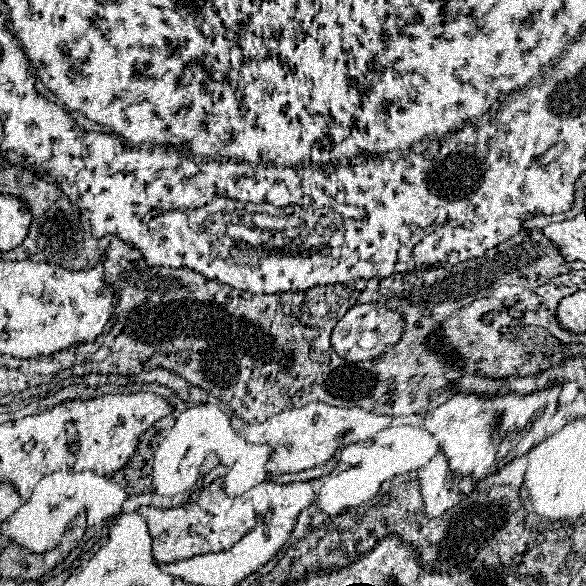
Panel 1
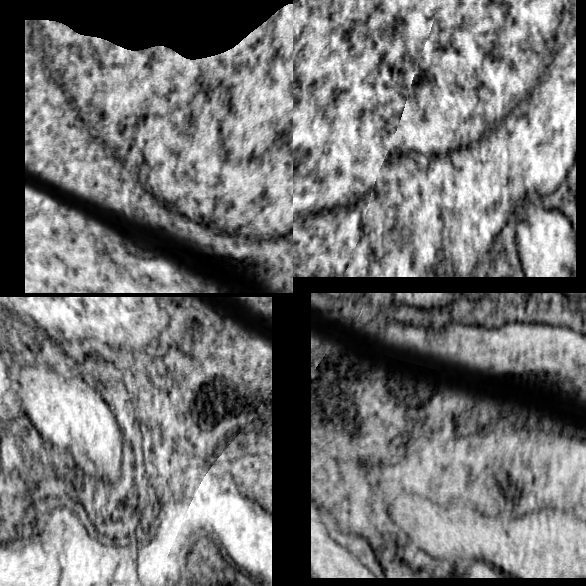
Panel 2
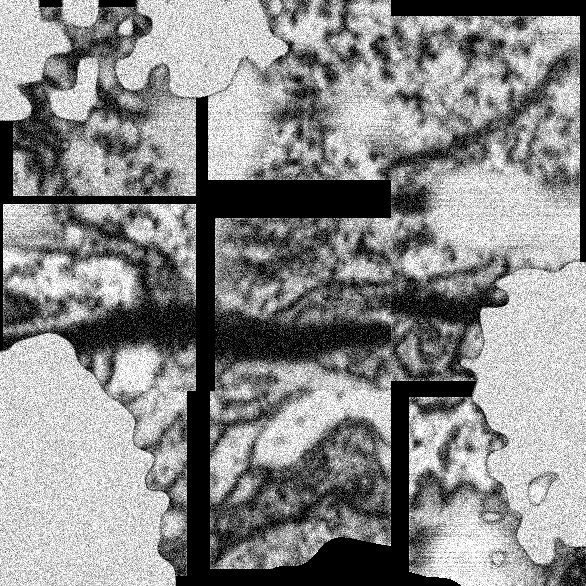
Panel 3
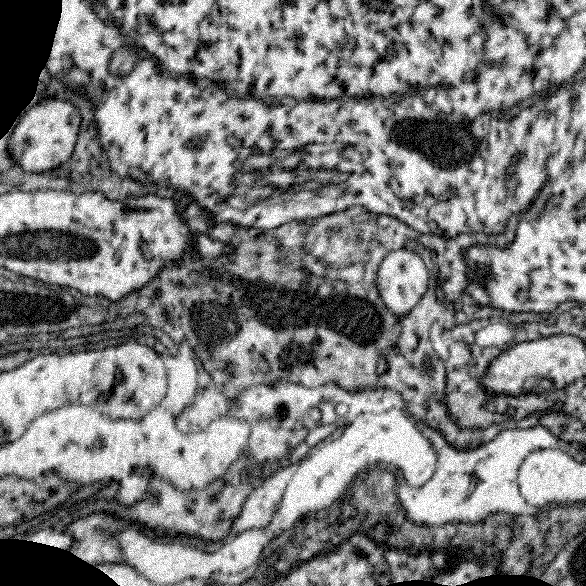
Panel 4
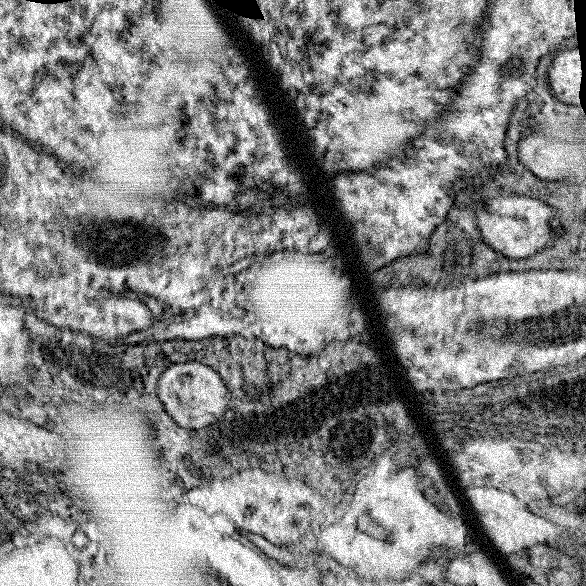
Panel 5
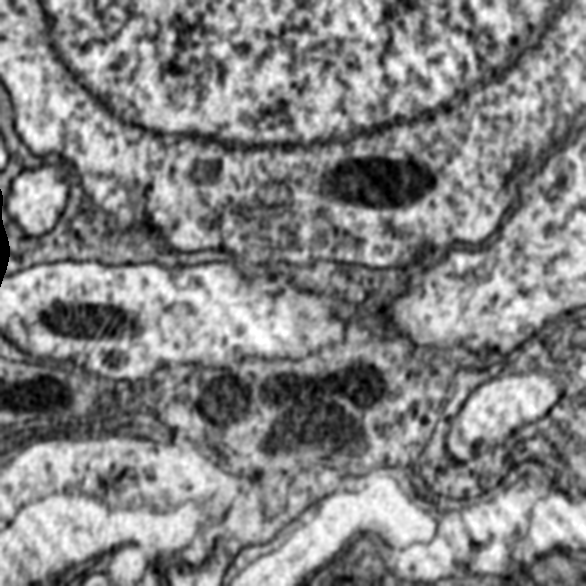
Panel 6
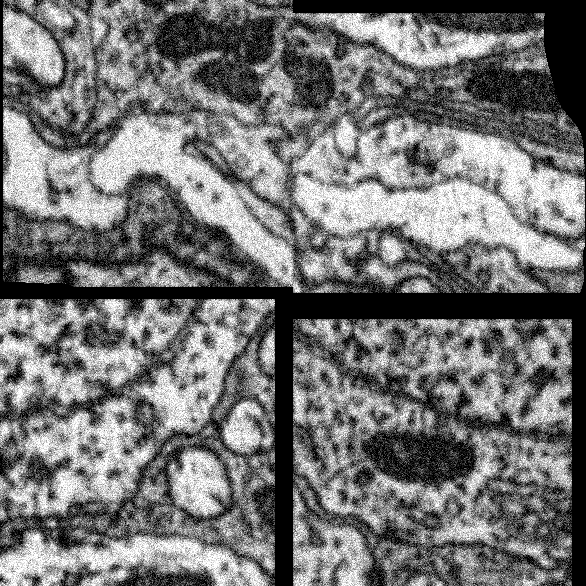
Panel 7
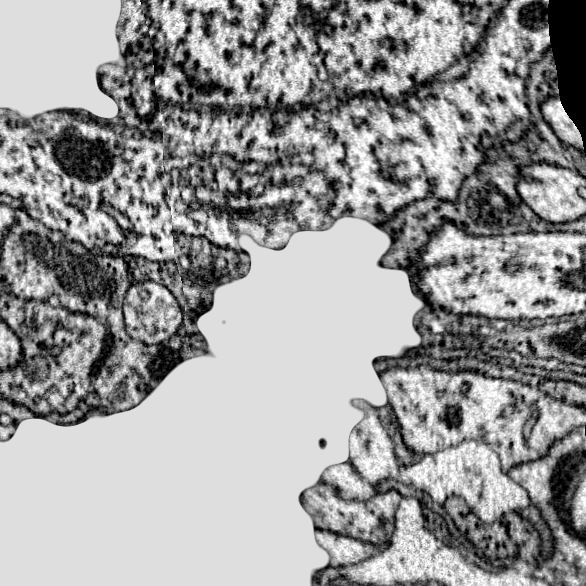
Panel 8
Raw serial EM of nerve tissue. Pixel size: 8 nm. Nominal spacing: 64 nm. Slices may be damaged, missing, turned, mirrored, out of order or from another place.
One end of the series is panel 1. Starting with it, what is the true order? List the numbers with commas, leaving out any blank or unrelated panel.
1, 8, 5, 3, 4, 7, 2, 6

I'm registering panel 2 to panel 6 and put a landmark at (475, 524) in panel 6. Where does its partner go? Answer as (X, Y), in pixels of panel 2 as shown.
(105, 574)

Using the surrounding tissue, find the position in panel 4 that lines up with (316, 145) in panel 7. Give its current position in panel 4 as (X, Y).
(209, 387)

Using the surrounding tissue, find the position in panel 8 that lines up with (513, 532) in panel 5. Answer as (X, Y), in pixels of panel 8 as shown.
(495, 498)

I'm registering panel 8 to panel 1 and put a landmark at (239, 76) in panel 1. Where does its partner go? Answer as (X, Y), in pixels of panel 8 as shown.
(293, 13)

